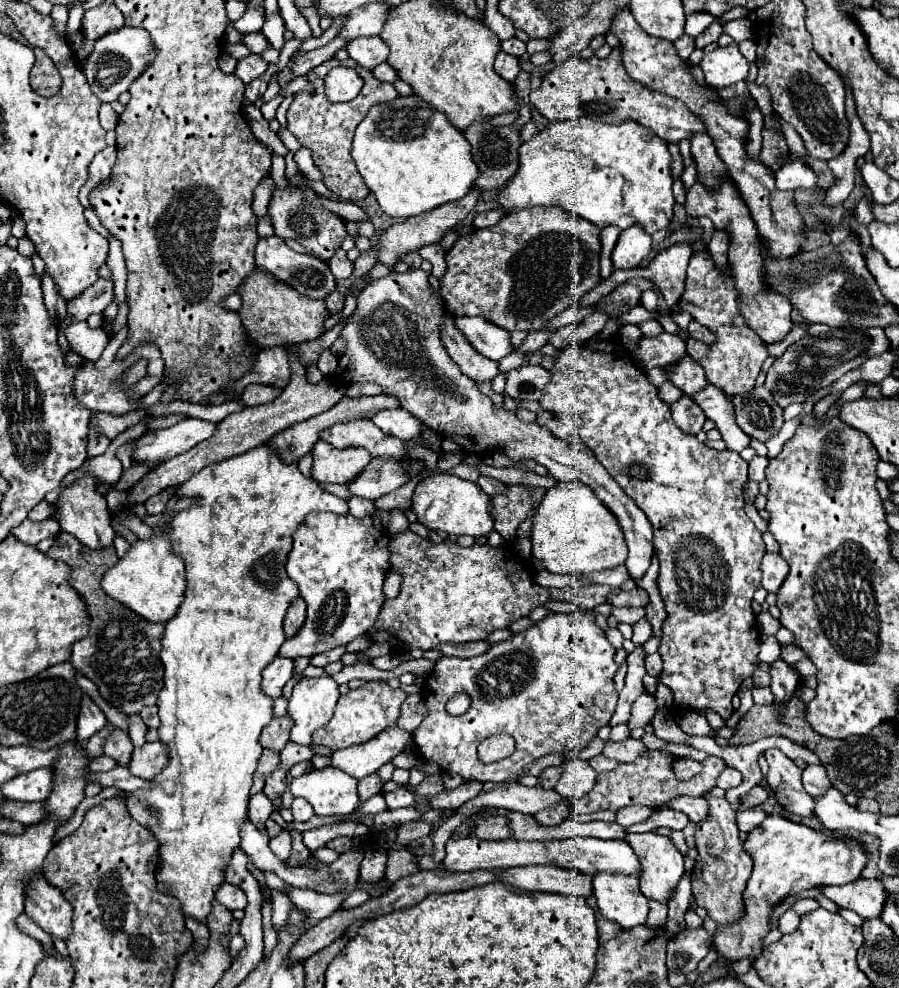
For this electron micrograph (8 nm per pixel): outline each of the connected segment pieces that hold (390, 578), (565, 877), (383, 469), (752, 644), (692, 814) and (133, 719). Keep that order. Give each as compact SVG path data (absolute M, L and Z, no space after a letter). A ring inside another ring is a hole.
M390 571L386 575L386 581L384 581L384 595L386 595L386 599L394 599L400 593L400 579L402 579L402 575L398 571Z
M554 865L514 867L514 869L508 869L500 881L526 891L564 893L564 895L578 895L586 899L594 895L590 875L582 875L580 871L570 871L564 867L558 869Z
M372 459L364 471L352 479L346 487L350 495L364 497L364 499L378 499L398 487L402 487L408 477L406 469L400 467L402 461L378 461Z
M612 335L610 339L588 339L584 341L584 345L572 345L572 347L564 347L556 351L554 357L554 367L550 369L552 377L546 383L544 391L542 391L542 399L540 405L542 409L550 411L554 417L562 419L562 423L568 427L570 433L578 433L582 437L582 441L594 451L596 459L602 463L602 467L614 477L614 481L628 493L628 497L634 499L634 503L646 513L646 517L652 523L652 531L654 531L654 549L660 557L660 575L658 575L658 587L660 587L660 595L664 599L666 605L666 621L662 625L662 645L658 649L658 653L662 655L664 661L664 671L660 675L660 681L672 689L674 693L674 701L680 709L692 709L696 713L704 713L704 709L714 709L718 711L724 719L730 719L732 715L732 703L730 699L738 693L740 685L744 683L744 679L752 677L752 673L758 669L758 629L756 629L756 615L752 611L752 595L756 593L756 589L760 587L760 561L766 555L766 545L762 541L762 533L756 529L756 525L752 523L752 519L746 515L744 511L744 497L742 497L742 485L748 479L748 463L734 451L724 449L724 451L716 451L706 447L704 443L700 443L694 435L686 435L684 431L680 431L674 425L674 419L670 415L670 403L662 401L658 395L658 387L654 387L646 373L630 359L630 353L624 351L624 347L620 345L618 337ZM638 465L642 469L646 469L646 477L638 479L630 475L630 469Z
M684 795L680 799L672 799L668 805L674 807L676 811L686 813L690 817L690 821L694 821L694 823L700 823L700 821L708 819L708 815L710 815L710 807L708 807L708 803L706 803L704 797L694 799L694 797L686 797Z
M136 713L134 715L126 715L126 717L128 717L128 735L130 735L134 747L144 745L146 743L146 731L148 731L148 727L144 725L142 717L136 715Z

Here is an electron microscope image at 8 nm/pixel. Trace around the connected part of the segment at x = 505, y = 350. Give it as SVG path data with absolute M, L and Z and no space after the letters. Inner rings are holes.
M454 317L456 329L470 341L470 345L484 357L500 361L512 353L510 333L484 317Z

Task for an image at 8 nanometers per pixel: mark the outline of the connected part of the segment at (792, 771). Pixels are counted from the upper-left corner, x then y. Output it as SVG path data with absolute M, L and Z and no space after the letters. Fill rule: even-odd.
M766 749L766 759L770 765L770 771L766 775L768 789L794 815L800 815L800 817L812 815L814 799L810 795L806 795L806 791L800 783L802 769L798 769L794 765L794 761L788 759L780 749Z

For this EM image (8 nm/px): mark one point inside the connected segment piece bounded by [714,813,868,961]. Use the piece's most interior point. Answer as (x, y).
(788, 856)

